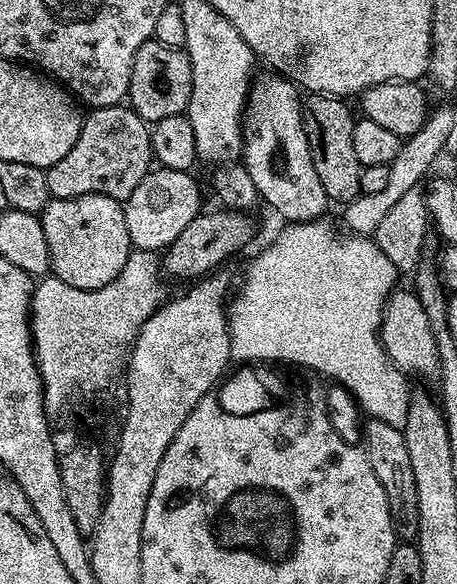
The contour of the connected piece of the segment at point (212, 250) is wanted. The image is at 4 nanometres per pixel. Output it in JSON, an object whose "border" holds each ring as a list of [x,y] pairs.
{"border":[[[218,207],[215,213],[199,213],[196,219],[192,219],[192,223],[188,223],[188,227],[184,227],[184,231],[180,231],[170,248],[165,250],[165,268],[170,268],[176,276],[183,277],[188,282],[215,272],[233,253],[240,252],[253,239],[254,221],[250,216],[249,212],[225,207]]]}

